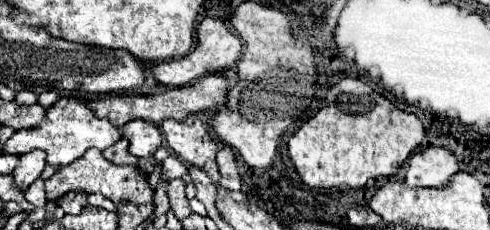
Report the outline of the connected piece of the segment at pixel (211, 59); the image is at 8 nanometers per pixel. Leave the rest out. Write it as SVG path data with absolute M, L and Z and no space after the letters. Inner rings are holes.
M206 17L200 27L198 27L198 41L194 45L194 49L184 55L182 59L172 59L172 61L164 61L158 63L154 67L154 77L164 83L164 85L186 85L186 83L194 83L200 77L206 77L208 73L218 73L226 67L236 65L236 61L242 55L242 41L228 29L226 21L220 17Z

